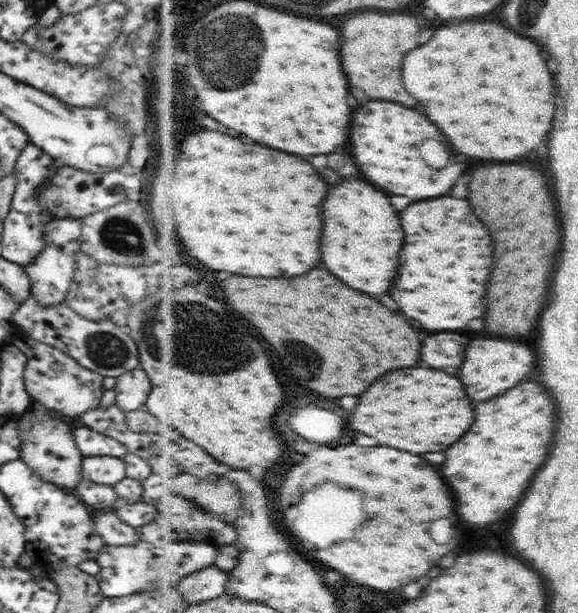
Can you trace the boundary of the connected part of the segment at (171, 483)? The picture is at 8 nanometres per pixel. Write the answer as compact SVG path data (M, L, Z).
M183 472L179 476L164 476L151 473L142 481L142 498L146 502L156 505L165 496L173 498L176 494L190 498L197 504L205 506L207 510L218 514L224 521L235 524L236 520L244 514L244 496L238 482L227 478L224 473L218 473L211 478L199 478L189 472Z

